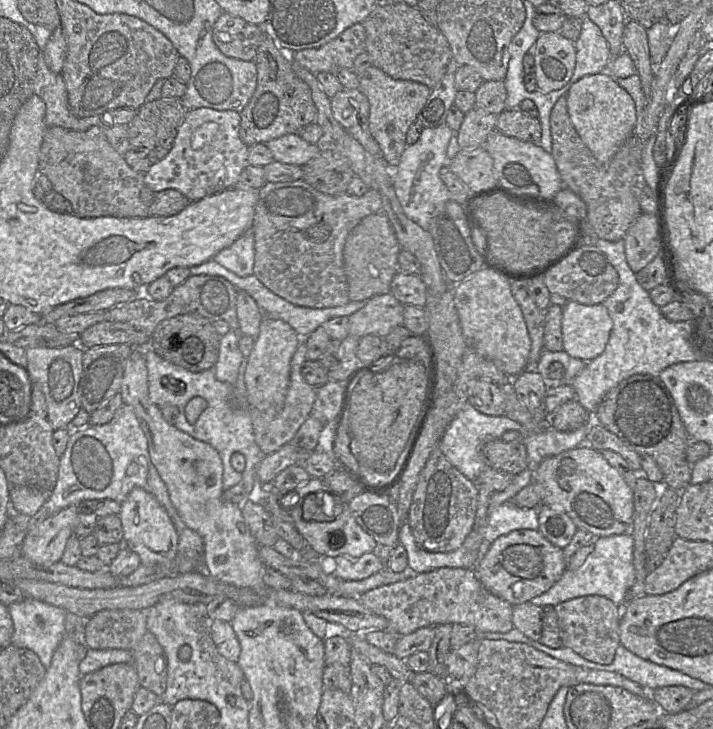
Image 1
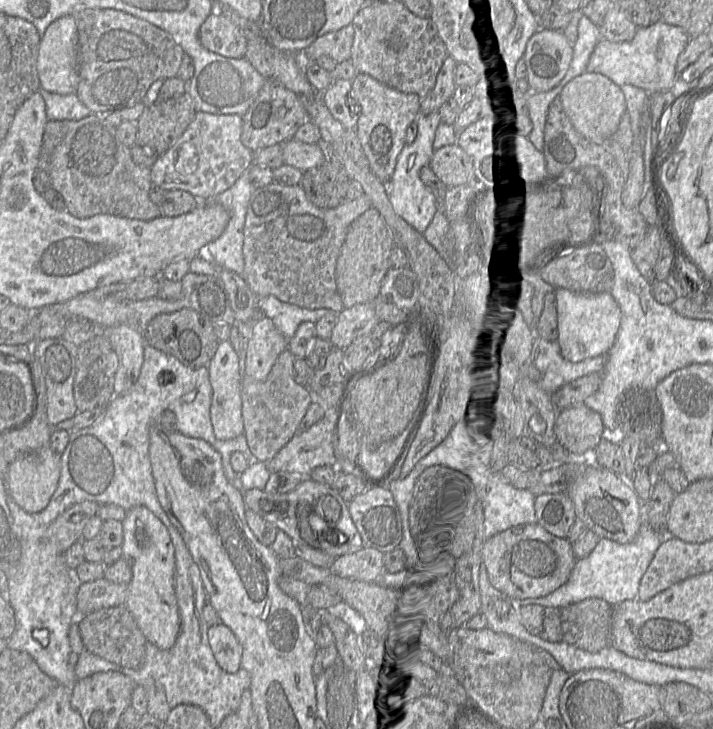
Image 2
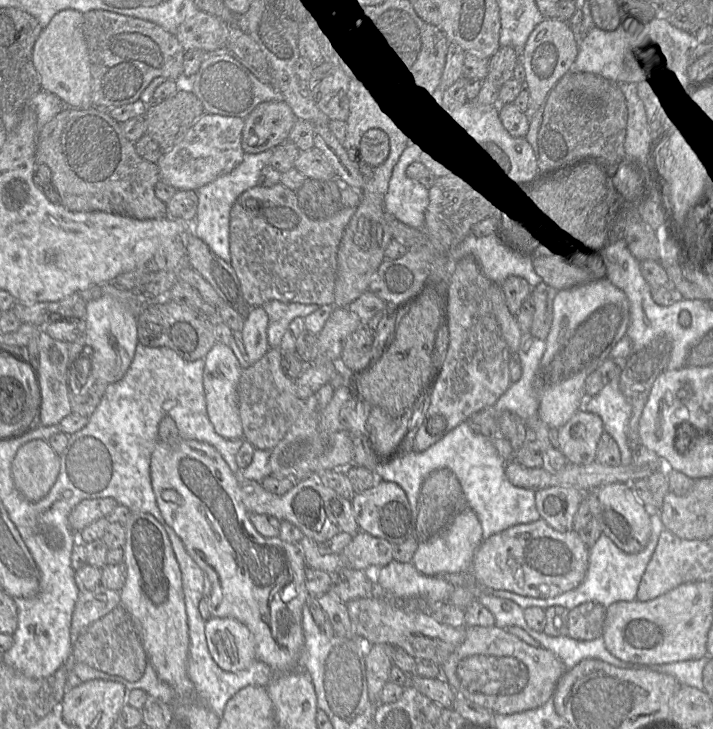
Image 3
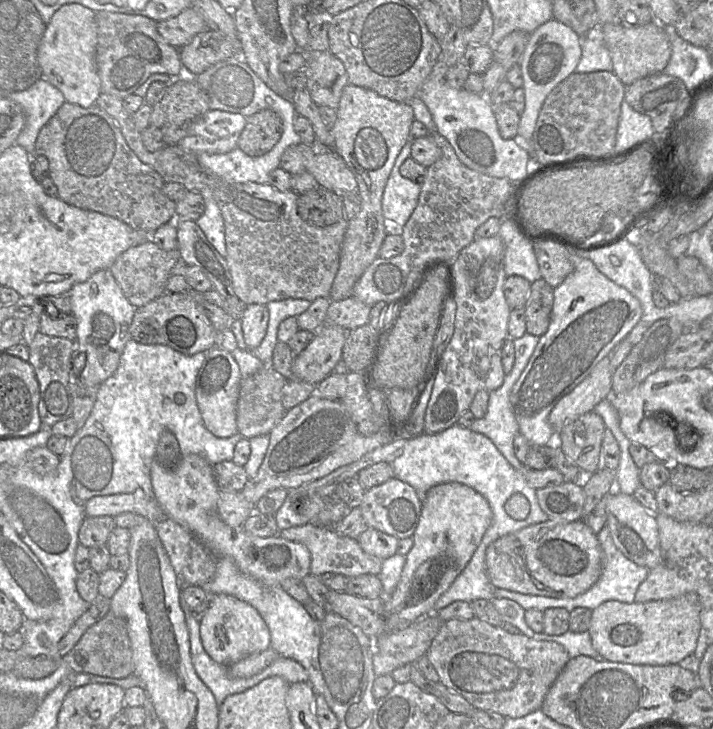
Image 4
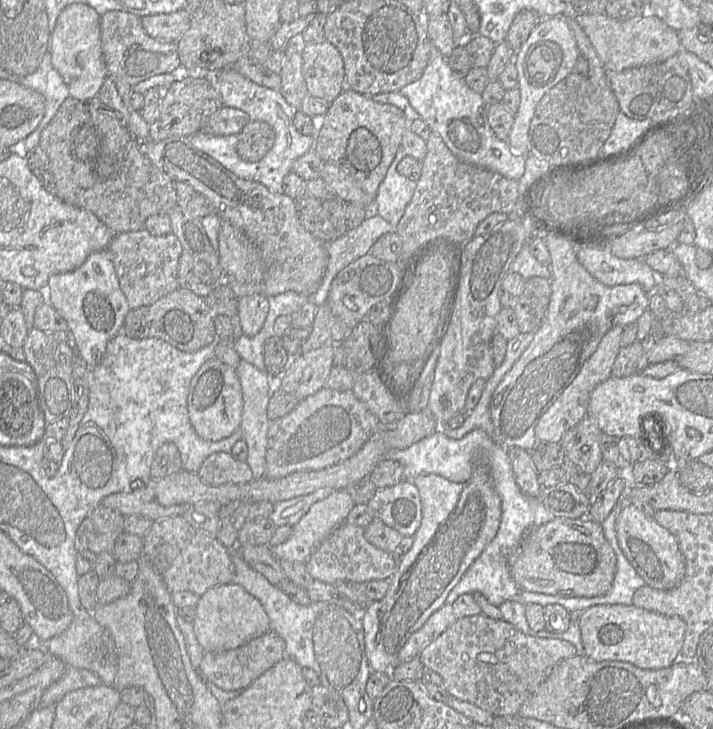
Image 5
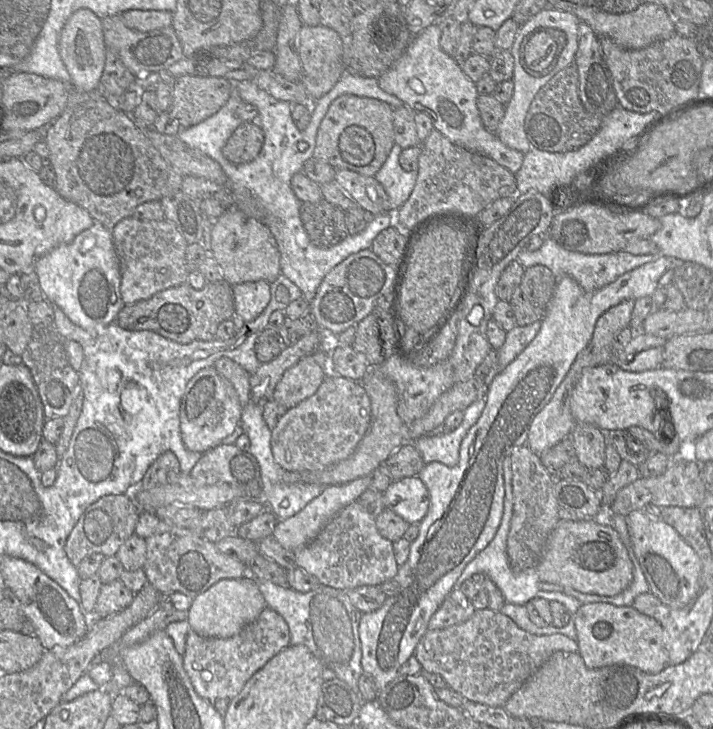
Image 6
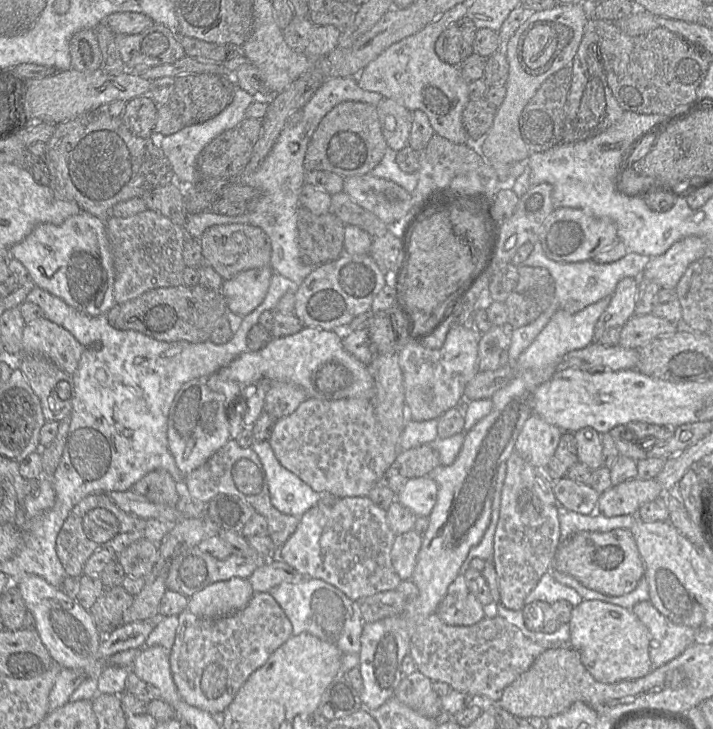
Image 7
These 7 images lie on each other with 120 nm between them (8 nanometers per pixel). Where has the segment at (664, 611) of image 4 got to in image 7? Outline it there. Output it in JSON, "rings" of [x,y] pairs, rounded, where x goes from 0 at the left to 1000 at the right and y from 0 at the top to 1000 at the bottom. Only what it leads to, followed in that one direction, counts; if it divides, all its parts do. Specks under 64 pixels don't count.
{"rings":[[[818,823],[804,834],[797,856],[799,888],[813,896],[819,915],[835,933],[860,938],[875,933],[895,931],[914,920],[910,900],[913,871],[909,861],[886,837],[842,823]]]}

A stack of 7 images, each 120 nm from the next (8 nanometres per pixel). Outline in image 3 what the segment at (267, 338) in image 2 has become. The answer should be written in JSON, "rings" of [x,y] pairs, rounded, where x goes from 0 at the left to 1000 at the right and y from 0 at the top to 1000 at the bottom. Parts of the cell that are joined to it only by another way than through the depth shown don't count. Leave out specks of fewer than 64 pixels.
{"rings":[[[367,420],[358,421],[342,442],[339,464],[346,495],[355,501],[379,479],[374,466],[376,432]]]}

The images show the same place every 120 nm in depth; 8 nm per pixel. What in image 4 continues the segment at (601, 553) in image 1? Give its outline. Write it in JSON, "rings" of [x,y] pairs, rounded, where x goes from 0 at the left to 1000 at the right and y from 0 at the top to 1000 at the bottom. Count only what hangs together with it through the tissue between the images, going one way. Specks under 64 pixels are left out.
{"rings":[[[850,719],[839,731],[837,738],[844,759],[844,786],[839,797],[822,812],[805,820],[778,822],[774,819],[741,816],[696,807],[693,812],[694,820],[712,820],[728,827],[736,837],[753,835],[760,840],[766,835],[780,833],[792,834],[797,840],[801,840],[809,833],[820,833],[832,837],[842,831],[844,827],[856,823],[864,823],[874,827],[891,826],[893,808],[896,802],[907,793],[910,781],[893,775],[870,757],[870,754],[863,749],[860,739],[856,734],[854,724]]]}

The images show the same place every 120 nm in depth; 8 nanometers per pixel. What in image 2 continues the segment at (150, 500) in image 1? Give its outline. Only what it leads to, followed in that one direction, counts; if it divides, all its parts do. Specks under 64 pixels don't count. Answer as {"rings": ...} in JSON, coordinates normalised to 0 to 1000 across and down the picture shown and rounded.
{"rings":[[[202,694],[181,700],[170,717],[171,764],[182,772],[185,781],[174,830],[205,879],[224,890],[238,890],[252,866],[252,844],[244,807],[245,753],[240,737],[226,713]]]}

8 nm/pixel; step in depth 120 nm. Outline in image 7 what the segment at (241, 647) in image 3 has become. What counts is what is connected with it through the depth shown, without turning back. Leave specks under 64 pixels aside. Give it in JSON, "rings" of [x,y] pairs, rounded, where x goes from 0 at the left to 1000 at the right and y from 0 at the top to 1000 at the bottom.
{"rings":[[[327,791],[297,800],[271,815],[262,835],[279,846],[309,846],[341,835],[356,813],[348,794]]]}

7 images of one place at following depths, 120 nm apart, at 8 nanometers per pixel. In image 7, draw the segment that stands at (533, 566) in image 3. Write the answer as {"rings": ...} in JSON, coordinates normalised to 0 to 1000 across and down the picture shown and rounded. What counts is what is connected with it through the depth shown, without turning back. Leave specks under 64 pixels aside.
{"rings":[[[881,726],[804,733],[785,743],[774,781],[801,789],[822,807],[861,819],[886,812],[905,789],[905,774]]]}

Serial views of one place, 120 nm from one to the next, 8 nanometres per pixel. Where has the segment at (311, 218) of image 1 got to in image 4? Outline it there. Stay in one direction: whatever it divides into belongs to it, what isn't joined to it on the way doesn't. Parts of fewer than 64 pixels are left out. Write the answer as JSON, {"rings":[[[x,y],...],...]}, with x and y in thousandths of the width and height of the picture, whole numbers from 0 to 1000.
{"rings":[[[142,128],[135,143],[153,156],[167,173],[180,200],[203,225],[219,233],[230,250],[248,250],[264,262],[276,263],[285,272],[297,272],[304,278],[314,303],[317,358],[325,381],[330,405],[349,417],[373,418],[379,413],[404,409],[439,413],[446,407],[461,407],[463,396],[475,366],[477,344],[488,303],[481,299],[459,311],[442,311],[429,306],[418,294],[418,266],[411,261],[391,262],[376,252],[358,250],[327,250],[289,235],[279,224],[276,211],[258,206],[251,199],[230,199],[216,209],[208,207],[181,156],[173,145],[173,136]]]}

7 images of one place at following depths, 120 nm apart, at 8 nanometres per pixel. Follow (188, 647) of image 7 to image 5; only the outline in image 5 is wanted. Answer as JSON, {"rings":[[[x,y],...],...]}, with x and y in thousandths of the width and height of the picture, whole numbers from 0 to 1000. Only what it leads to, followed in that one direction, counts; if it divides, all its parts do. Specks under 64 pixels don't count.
{"rings":[[[379,864],[331,890],[309,894],[286,894],[278,923],[290,937],[297,937],[311,947],[341,948],[400,900],[398,878]]]}

